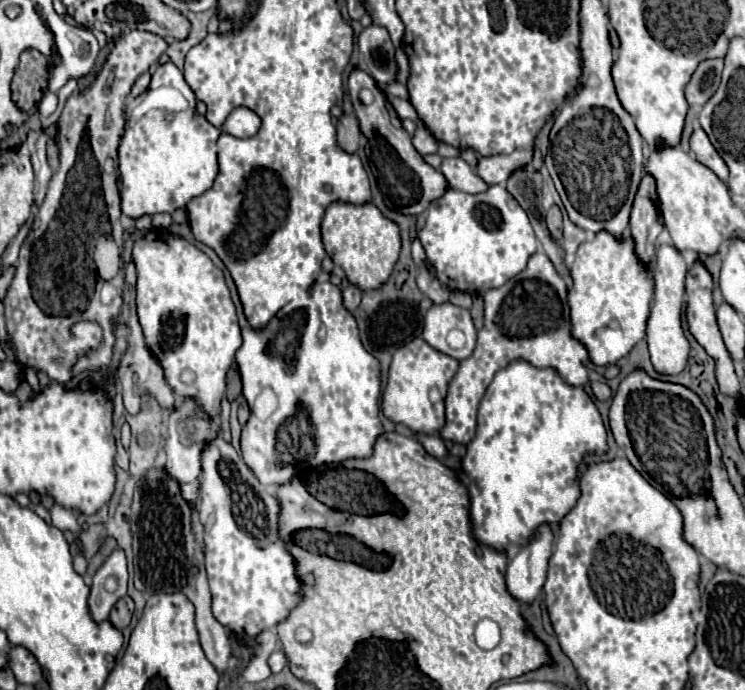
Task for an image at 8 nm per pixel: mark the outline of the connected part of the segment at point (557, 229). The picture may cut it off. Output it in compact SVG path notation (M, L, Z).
M556 205L550 207L550 211L548 211L548 215L546 215L546 225L548 225L550 235L552 235L556 241L560 241L560 239L562 239L562 213L560 213L560 209L558 209Z

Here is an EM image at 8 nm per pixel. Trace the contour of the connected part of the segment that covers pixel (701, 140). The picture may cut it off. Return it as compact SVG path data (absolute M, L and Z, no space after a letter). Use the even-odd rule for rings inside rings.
M696 127L692 131L692 137L690 137L690 149L694 151L696 159L706 165L708 169L712 169L720 181L726 181L728 179L728 167L724 163L724 159L716 153L714 145L708 141L708 135L704 133L702 127Z

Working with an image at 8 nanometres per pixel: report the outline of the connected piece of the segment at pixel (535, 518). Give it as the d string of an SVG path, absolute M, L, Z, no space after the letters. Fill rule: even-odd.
M514 361L510 363L506 369L500 369L496 373L496 377L492 379L492 383L486 389L486 395L480 401L480 409L478 409L478 429L476 429L476 437L468 443L468 451L462 459L462 469L460 469L460 477L462 477L462 485L468 489L470 493L470 521L472 521L472 529L478 541L504 551L508 543L518 543L524 545L530 541L530 537L534 535L536 527L542 523L558 523L578 501L580 489L578 489L578 481L576 481L576 471L578 471L578 463L582 461L584 453L588 451L596 451L596 453L604 453L608 449L606 445L606 429L602 423L602 417L596 409L596 405L592 403L592 399L584 393L582 387L570 387L562 381L562 377L554 371L554 369L536 369L526 361Z

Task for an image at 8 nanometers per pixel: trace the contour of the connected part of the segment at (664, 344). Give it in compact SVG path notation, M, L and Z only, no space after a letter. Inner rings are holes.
M660 245L656 251L656 263L654 263L654 283L656 283L654 295L656 297L654 297L650 319L646 325L648 327L648 349L650 349L650 357L658 373L676 375L686 367L686 361L688 361L690 345L684 337L682 321L680 321L682 299L684 299L684 277L686 277L686 263L684 263L682 253L672 245Z

